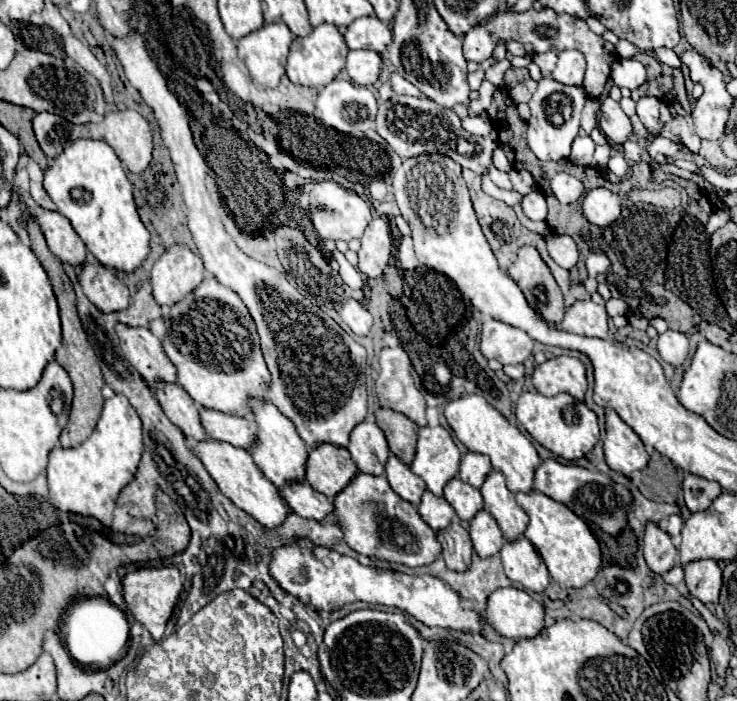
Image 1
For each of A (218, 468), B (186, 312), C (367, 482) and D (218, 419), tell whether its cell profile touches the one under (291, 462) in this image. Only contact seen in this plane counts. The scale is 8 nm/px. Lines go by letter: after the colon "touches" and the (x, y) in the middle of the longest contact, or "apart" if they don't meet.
A: touches (262, 472)
B: touches (250, 404)
C: apart
D: touches (256, 433)

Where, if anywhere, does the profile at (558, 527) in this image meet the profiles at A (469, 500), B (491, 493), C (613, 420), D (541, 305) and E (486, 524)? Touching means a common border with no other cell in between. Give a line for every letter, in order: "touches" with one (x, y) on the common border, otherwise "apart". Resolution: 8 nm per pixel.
A: apart
B: touches (523, 510)
C: apart
D: apart
E: apart

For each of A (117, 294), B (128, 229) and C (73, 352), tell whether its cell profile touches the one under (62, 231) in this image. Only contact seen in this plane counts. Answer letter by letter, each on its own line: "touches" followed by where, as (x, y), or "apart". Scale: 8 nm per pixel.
A: touches (84, 262)
B: touches (75, 232)
C: touches (45, 238)

